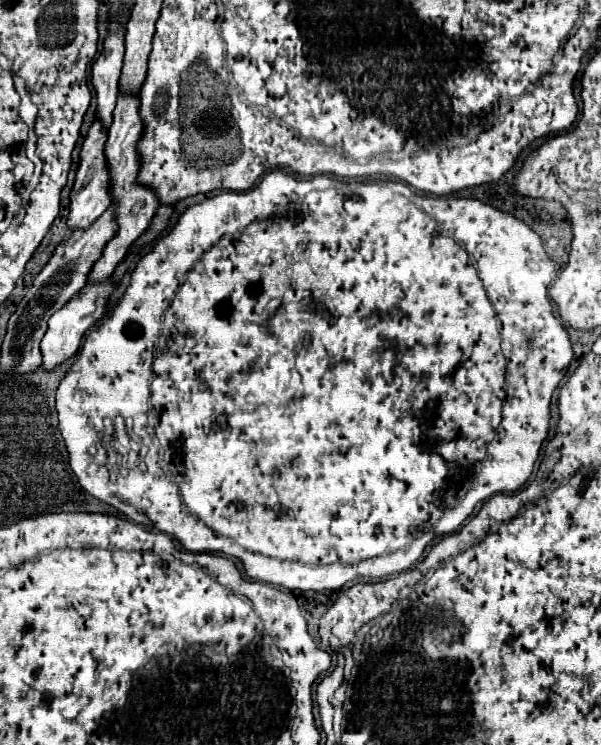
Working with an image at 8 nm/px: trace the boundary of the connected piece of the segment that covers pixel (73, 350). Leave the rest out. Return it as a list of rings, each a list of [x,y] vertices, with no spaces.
[[[105,280],[101,284],[89,284],[87,288],[77,292],[59,312],[55,312],[49,318],[49,328],[47,328],[47,332],[45,332],[43,340],[41,340],[41,354],[43,354],[41,368],[45,372],[59,368],[63,362],[71,360],[77,354],[85,330],[89,326],[93,326],[105,314],[105,304],[107,304],[107,298],[113,292],[113,288],[115,288],[115,284],[111,280]]]

